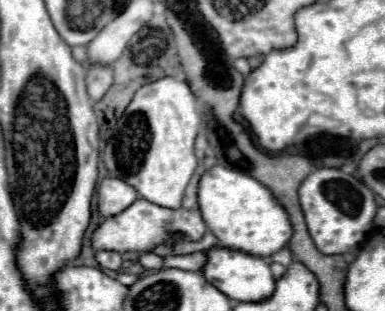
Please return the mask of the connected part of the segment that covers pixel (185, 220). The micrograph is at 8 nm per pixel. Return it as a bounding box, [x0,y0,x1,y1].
[91,162,205,252]

